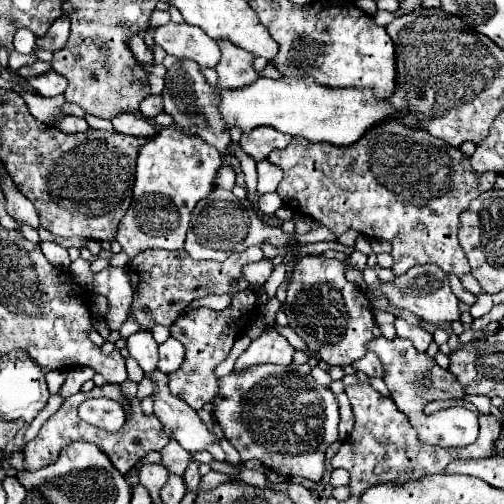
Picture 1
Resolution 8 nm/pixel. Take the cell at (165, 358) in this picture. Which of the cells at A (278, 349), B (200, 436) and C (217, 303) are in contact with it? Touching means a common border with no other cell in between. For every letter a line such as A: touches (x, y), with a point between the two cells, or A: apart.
A: apart
B: touches (162, 371)
C: apart

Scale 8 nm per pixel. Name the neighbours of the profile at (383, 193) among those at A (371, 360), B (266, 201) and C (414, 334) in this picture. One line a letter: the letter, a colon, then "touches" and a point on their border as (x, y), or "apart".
A: apart
B: touches (280, 198)
C: apart

